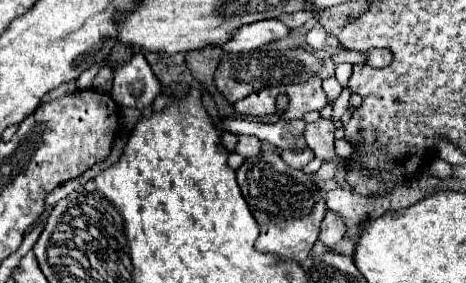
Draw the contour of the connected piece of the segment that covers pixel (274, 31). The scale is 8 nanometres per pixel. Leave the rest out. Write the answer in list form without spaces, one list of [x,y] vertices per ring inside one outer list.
[[[267,19],[267,21],[251,23],[251,25],[237,29],[233,39],[229,43],[219,45],[219,47],[223,47],[225,51],[233,51],[233,53],[247,53],[247,51],[255,51],[261,45],[267,45],[271,41],[283,39],[289,33],[291,33],[291,29],[283,21]]]

